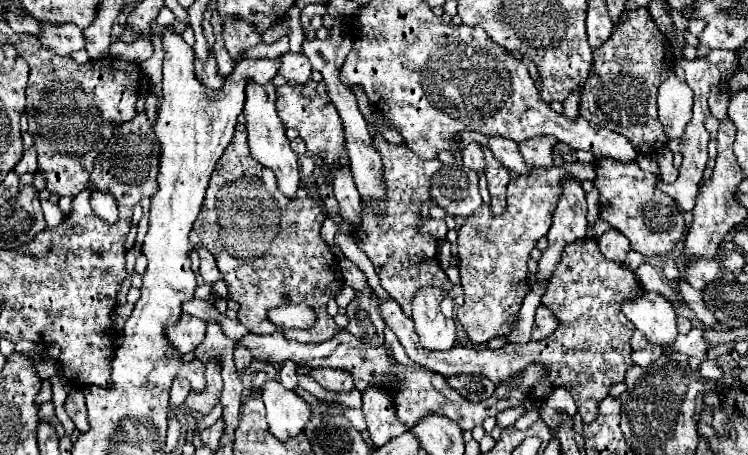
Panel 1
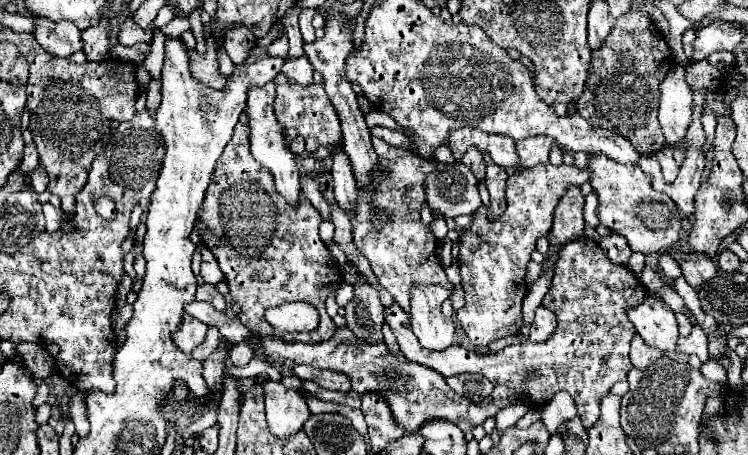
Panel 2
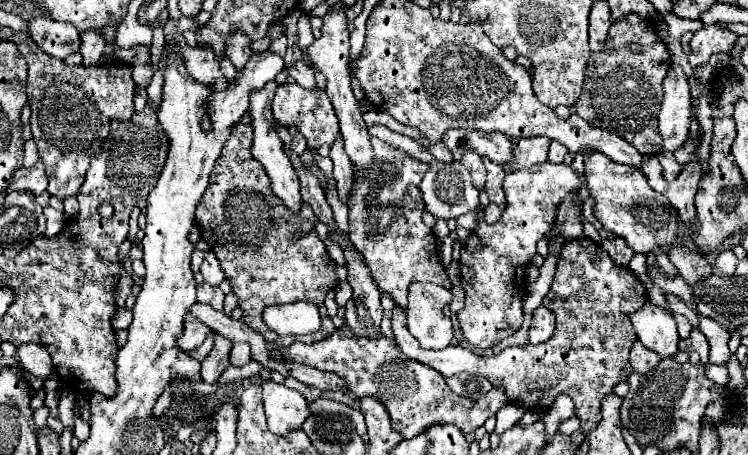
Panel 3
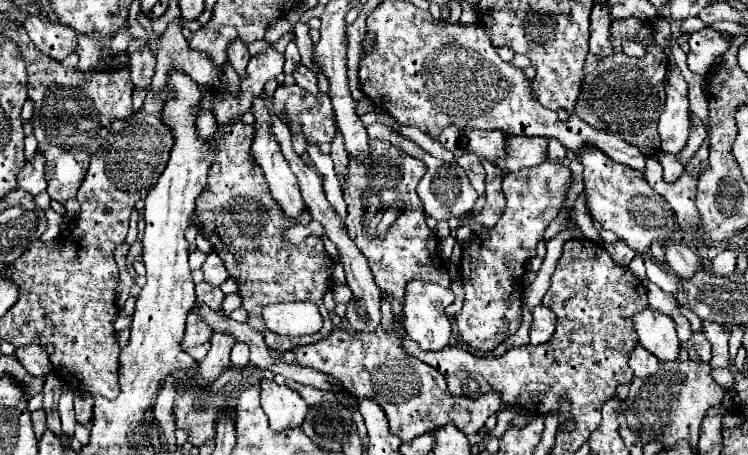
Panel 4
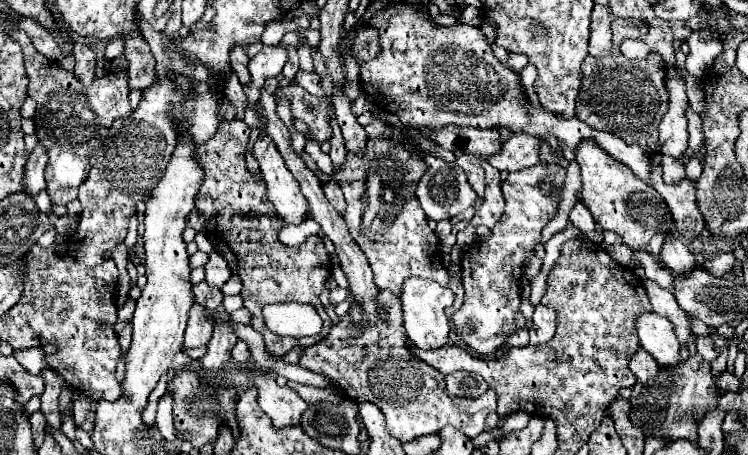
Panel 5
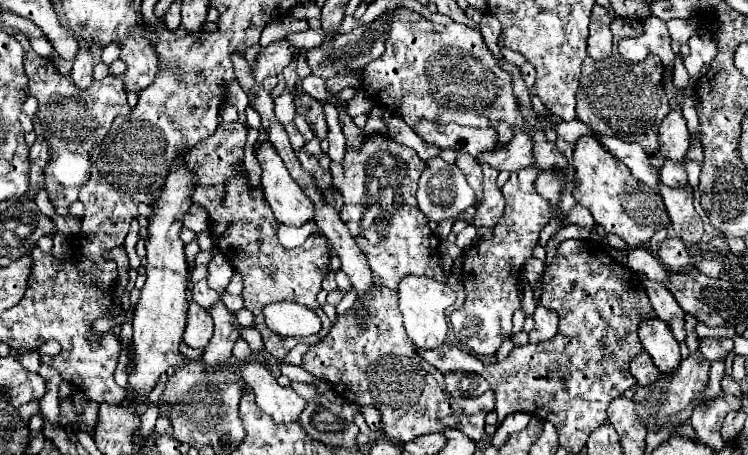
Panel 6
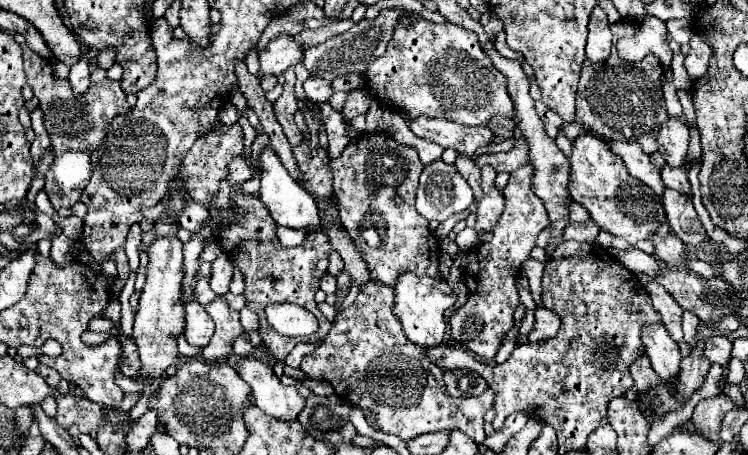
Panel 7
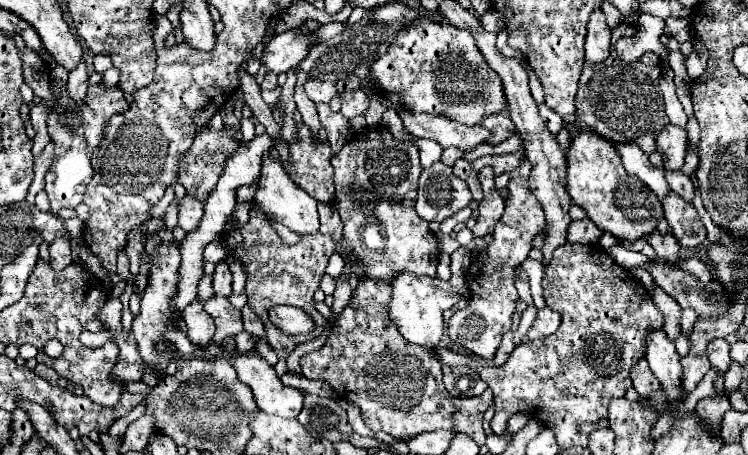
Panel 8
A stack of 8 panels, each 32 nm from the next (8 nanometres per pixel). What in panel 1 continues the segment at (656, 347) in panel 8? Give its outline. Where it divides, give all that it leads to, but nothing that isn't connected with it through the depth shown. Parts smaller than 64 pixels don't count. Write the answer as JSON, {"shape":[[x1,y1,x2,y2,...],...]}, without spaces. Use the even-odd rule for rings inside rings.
{"shape":[[642,290,642,296,624,300,622,314,652,342,658,346,670,346,678,336,676,314,672,304,652,290]]}

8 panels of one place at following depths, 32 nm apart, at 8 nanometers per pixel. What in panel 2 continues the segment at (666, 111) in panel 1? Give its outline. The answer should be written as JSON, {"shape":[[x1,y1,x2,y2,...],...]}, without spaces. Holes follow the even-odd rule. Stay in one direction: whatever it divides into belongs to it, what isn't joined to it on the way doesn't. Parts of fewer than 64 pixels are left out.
{"shape":[[674,66,660,84,658,120,666,136,666,146,680,142,692,120,692,90,684,78,684,68]]}

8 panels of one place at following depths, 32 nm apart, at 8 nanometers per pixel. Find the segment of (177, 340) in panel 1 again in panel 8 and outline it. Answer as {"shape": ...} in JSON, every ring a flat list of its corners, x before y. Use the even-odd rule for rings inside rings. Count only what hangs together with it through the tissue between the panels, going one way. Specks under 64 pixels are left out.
{"shape":[[196,300,184,308,184,322,186,322,186,336,194,346,208,346,214,336,214,320,212,316,202,308,202,304]]}

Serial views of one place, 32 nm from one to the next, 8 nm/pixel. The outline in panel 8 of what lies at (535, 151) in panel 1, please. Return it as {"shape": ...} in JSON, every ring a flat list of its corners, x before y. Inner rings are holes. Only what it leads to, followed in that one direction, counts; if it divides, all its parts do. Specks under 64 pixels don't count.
{"shape":[[524,148,516,150,516,152,510,152,510,154,500,154,500,156,482,156,478,160,472,162,474,170,482,170,484,166,492,166,494,168,494,174,502,174,502,172,512,172,520,166,520,160,524,160]]}

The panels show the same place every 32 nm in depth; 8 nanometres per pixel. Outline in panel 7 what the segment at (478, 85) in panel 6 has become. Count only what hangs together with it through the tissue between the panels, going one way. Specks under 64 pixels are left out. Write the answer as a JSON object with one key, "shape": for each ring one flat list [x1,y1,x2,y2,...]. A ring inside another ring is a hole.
{"shape":[[408,14,398,20,392,40,388,42,386,54,368,66,364,84,366,84,364,88,370,90,370,94,376,100,386,102,386,108,394,108,412,120,418,116,440,116,442,120,460,122,464,126,486,126,492,118,500,116,508,116,510,120,516,118,516,110,508,94,504,74,492,68,492,60,488,60,488,54,484,52,484,48,480,48,480,40,476,40,476,34,456,24,436,28,434,22,418,14]]}

